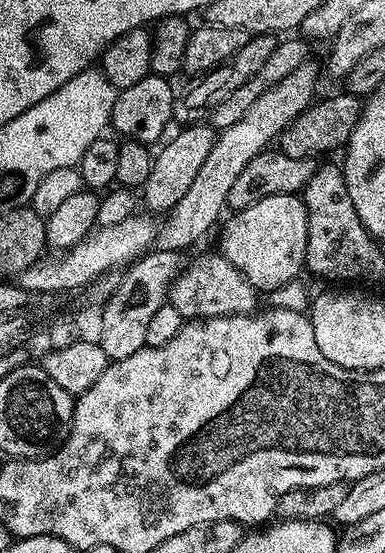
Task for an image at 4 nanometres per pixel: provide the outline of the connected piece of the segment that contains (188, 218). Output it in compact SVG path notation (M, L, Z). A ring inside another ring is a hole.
M308 61L297 65L289 77L277 81L257 101L253 101L253 106L249 108L249 113L237 121L237 125L231 125L229 129L221 131L215 138L215 143L209 151L209 156L205 157L205 162L201 165L200 172L197 173L196 180L189 185L188 192L178 201L177 205L168 212L168 219L164 225L160 226L156 234L156 248L160 251L185 251L185 248L197 242L218 219L223 207L226 208L228 194L237 177L241 175L244 166L263 150L266 150L271 142L274 142L280 133L299 114L301 114L314 98L315 82L321 75L321 67Z

